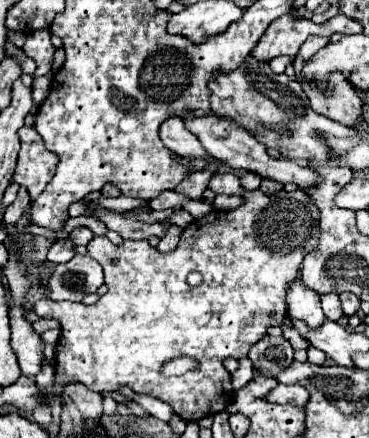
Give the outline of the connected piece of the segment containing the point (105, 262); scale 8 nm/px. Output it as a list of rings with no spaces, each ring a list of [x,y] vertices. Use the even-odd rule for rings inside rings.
[[[301,189],[277,191],[265,195],[261,191],[245,191],[243,205],[233,211],[211,211],[195,219],[183,229],[177,247],[169,253],[159,253],[149,241],[111,243],[107,237],[93,237],[87,245],[89,255],[103,265],[107,293],[95,305],[39,299],[33,311],[41,317],[61,323],[61,339],[57,343],[57,377],[63,381],[79,381],[91,391],[117,391],[119,385],[129,385],[135,393],[145,393],[161,399],[185,421],[199,421],[205,415],[223,411],[233,401],[231,375],[223,367],[225,357],[241,359],[249,347],[257,343],[267,329],[283,325],[287,319],[287,289],[299,277],[301,263],[309,251],[317,249],[319,211],[313,199]],[[197,271],[203,281],[197,287],[187,283],[187,275]],[[175,357],[195,357],[197,367],[181,377],[165,377],[161,367]]]

